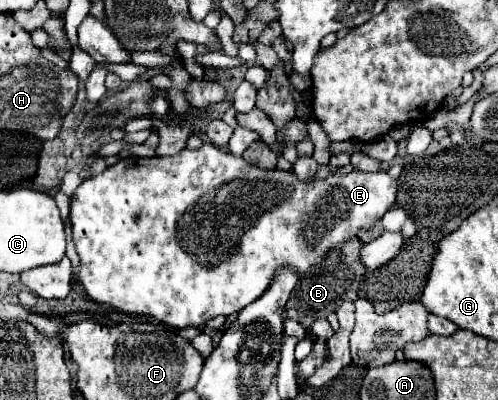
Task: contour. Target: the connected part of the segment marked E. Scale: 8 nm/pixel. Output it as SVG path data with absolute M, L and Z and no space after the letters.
M203 143L195 151L183 149L181 153L173 157L125 157L119 163L107 167L103 173L95 177L87 177L73 193L71 197L71 229L73 229L73 241L79 255L79 265L73 271L73 279L85 289L85 293L105 305L113 305L121 309L123 313L135 313L135 315L149 315L157 321L183 329L183 327L205 327L209 319L217 315L233 315L259 299L267 287L271 287L271 279L275 279L275 267L295 267L299 275L305 275L319 267L323 259L327 257L327 251L341 247L343 243L355 239L361 229L371 229L377 221L383 219L383 215L395 205L395 193L397 193L397 181L387 173L365 173L365 171L351 171L347 175L341 175L339 171L329 173L325 179L309 179L299 181L299 177L293 171L281 171L281 169L261 169L247 165L243 157L235 157L227 153L221 147L215 147L213 143Z

